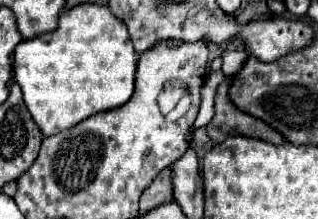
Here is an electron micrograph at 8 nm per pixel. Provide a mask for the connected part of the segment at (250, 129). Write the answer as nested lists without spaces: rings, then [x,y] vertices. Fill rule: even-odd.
[[[225,78],[225,82],[219,84],[217,96],[215,96],[215,116],[205,126],[207,136],[213,144],[221,144],[229,136],[253,136],[259,140],[267,140],[271,144],[285,144],[285,136],[275,132],[271,126],[267,126],[263,120],[251,118],[245,112],[237,110],[231,100],[227,98],[231,78]]]

